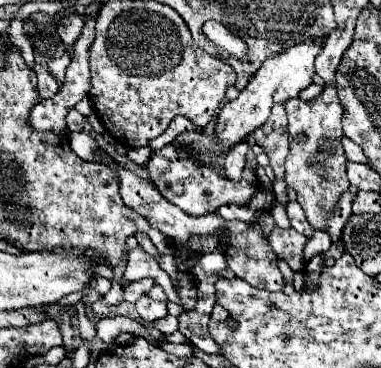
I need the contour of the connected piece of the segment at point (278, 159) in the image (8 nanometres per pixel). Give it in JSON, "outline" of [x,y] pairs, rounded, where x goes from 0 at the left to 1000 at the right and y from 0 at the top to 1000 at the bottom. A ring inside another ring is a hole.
{"outline":[[[722,285],[701,334],[669,351],[664,367],[706,421],[706,448],[717,454],[722,481],[743,486],[743,470],[748,470],[743,438],[753,427],[753,318],[748,318],[743,285]]]}

